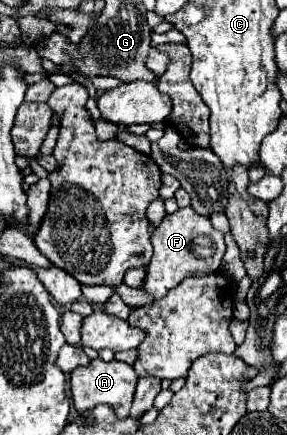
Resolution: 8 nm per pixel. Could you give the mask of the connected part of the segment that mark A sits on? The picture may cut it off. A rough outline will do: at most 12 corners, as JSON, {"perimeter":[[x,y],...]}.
{"perimeter":[[96,358],[70,374],[78,412],[112,404],[130,414],[138,376]]}

